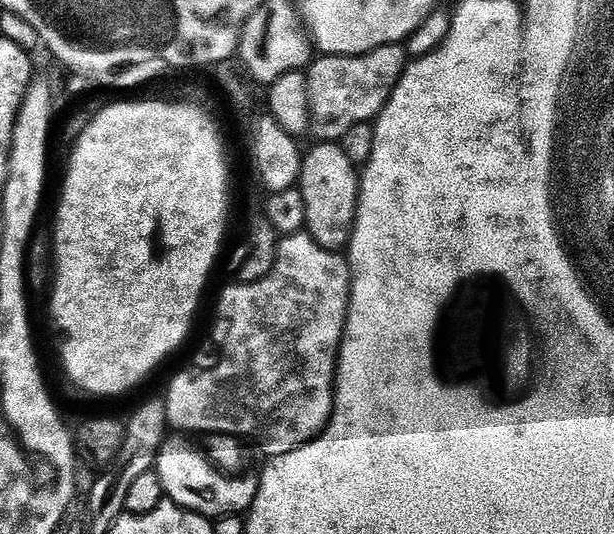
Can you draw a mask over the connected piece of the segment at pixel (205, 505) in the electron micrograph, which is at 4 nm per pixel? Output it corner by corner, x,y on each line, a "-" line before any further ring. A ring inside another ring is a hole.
163,443
157,455
155,471
159,479
162,480
164,495
172,500
174,504
179,505
181,508
186,508
188,512
197,512
200,516
220,518
222,516
245,514
253,507
253,503
257,497
259,480
256,475
245,476
242,480
233,480
237,478
226,474
222,469
218,468
206,453
204,456
201,452
192,452
191,449
183,444

